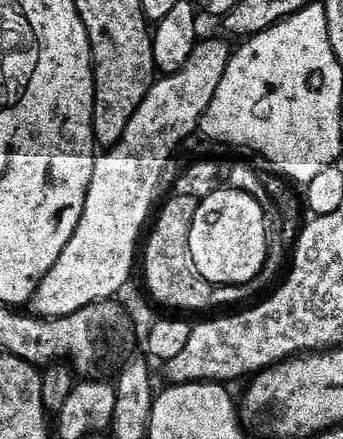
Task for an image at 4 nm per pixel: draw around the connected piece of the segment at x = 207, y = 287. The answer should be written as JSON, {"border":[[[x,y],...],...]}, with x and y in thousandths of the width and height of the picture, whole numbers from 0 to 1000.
{"border":[[[496,446],[475,458],[475,469],[449,487],[426,533],[429,560],[411,567],[411,604],[417,595],[417,640],[440,665],[440,677],[464,695],[490,695],[490,706],[534,708],[522,704],[615,704],[624,695],[673,695],[682,686],[720,690],[741,667],[764,670],[816,629],[813,601],[831,595],[831,558],[802,558],[802,567],[778,567],[778,588],[755,624],[767,640],[720,640],[711,649],[615,649],[574,617],[574,608],[551,608],[539,595],[534,567],[534,535],[551,535],[557,494],[551,481],[510,467]]]}

